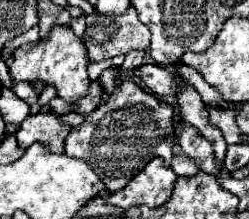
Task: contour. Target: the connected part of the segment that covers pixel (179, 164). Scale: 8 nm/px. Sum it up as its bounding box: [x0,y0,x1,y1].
[171,143,201,176]

